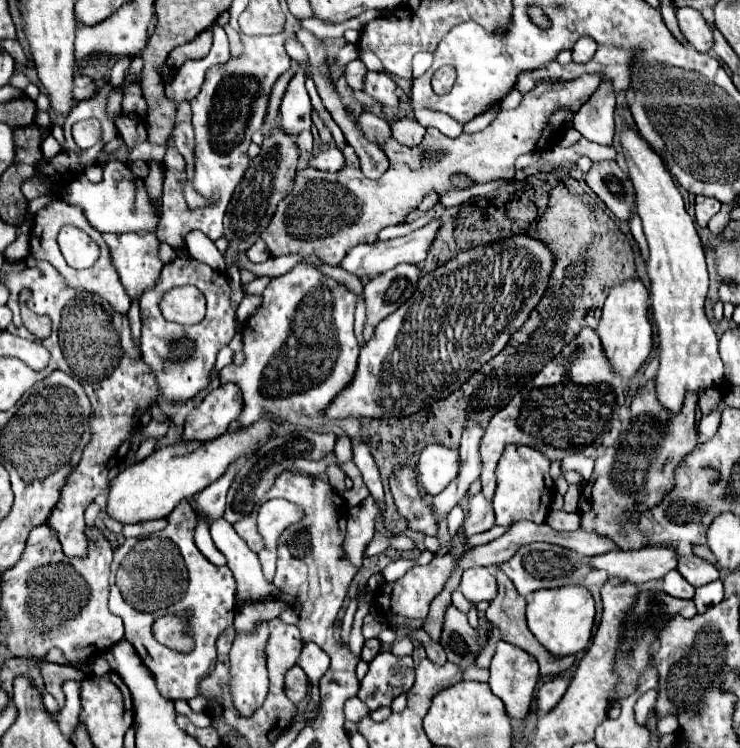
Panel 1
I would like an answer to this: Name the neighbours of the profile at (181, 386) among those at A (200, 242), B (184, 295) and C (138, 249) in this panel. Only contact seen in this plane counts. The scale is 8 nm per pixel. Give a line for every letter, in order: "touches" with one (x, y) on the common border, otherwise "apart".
A: touches (209, 266)
B: touches (181, 322)
C: touches (156, 285)

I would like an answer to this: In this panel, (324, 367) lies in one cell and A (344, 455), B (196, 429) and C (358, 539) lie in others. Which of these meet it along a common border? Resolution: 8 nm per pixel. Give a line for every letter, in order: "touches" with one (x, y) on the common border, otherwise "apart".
A: touches (351, 445)
B: touches (242, 399)
C: touches (376, 502)

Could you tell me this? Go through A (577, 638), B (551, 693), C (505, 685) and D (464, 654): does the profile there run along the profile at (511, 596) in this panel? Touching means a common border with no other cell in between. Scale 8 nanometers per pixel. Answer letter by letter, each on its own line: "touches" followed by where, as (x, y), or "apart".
A: touches (536, 637)
B: touches (554, 675)
C: touches (517, 647)
D: touches (479, 667)

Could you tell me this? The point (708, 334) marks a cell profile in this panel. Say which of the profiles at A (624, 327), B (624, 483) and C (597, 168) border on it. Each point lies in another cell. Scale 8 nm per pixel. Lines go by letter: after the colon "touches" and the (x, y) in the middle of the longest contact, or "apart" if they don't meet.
A: touches (647, 300)
B: touches (664, 407)
C: touches (632, 188)

